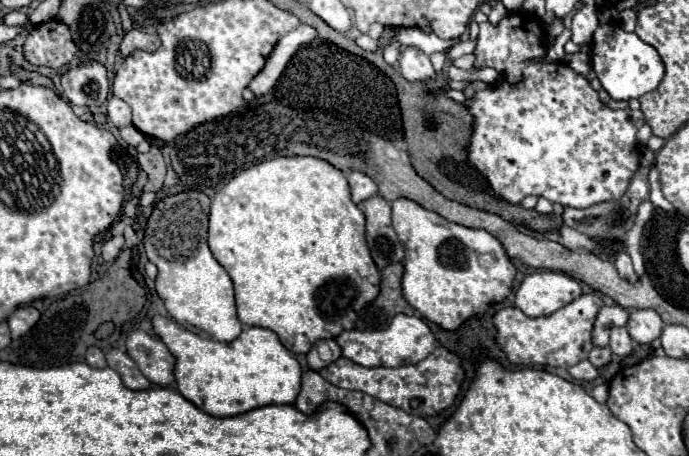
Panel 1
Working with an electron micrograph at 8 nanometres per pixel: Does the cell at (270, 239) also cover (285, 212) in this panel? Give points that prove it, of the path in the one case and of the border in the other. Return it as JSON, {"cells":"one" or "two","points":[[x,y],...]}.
{"cells":"one","points":[[282,227]]}

